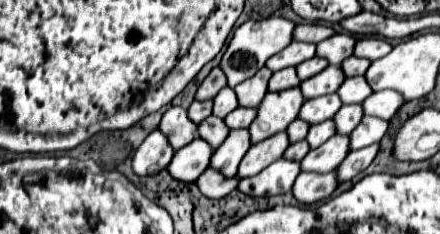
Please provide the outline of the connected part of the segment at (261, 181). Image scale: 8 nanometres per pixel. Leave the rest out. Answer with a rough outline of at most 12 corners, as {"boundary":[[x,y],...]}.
{"boundary":[[278,159],[254,177],[240,179],[250,197],[282,195],[300,173],[294,161]]}

